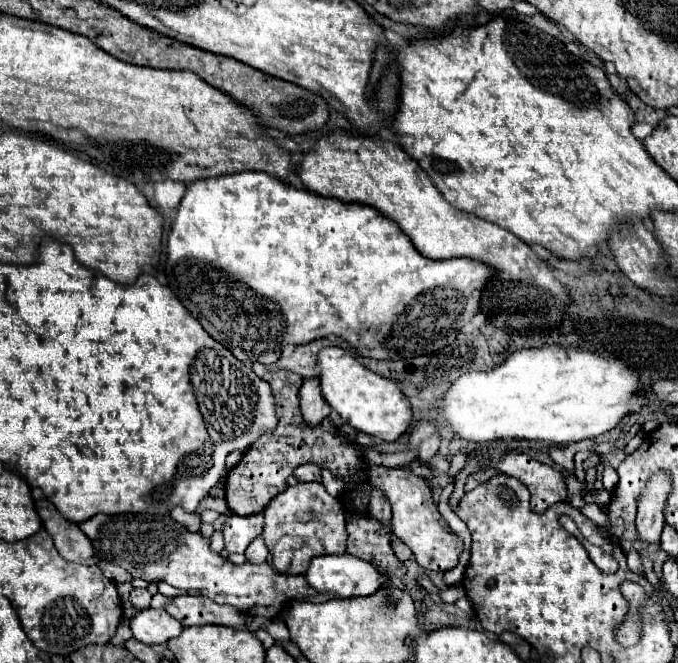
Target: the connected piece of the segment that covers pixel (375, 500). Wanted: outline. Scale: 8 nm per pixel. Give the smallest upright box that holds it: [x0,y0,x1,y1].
[369,487,397,543]

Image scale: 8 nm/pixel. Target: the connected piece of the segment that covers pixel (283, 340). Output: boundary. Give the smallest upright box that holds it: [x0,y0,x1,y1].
[165,171,489,365]

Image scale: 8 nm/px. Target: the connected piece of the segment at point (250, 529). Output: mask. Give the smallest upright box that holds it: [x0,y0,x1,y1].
[223,513,263,555]

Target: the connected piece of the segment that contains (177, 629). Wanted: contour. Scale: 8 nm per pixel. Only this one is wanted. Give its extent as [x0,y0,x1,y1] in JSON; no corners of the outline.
[129,609,183,645]

